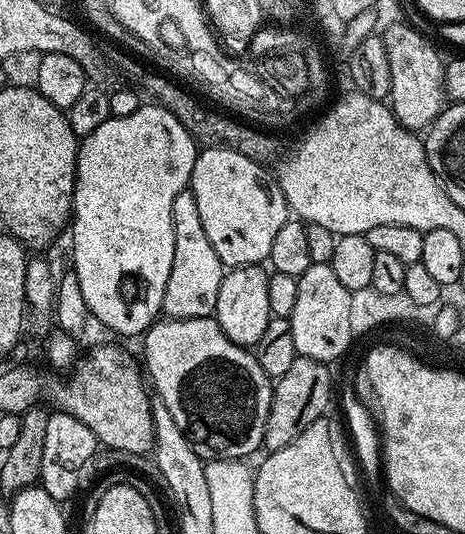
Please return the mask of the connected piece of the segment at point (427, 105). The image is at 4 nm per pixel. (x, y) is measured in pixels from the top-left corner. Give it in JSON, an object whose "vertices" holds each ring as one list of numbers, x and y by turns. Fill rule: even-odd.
{"vertices":[[403,23,389,27,381,34,384,47,388,51,388,67,392,67,392,87,388,105,393,110,395,119,408,130,422,131,437,119,444,108,446,95,446,65,442,57,430,46,430,41,426,37,421,37,410,23]]}

